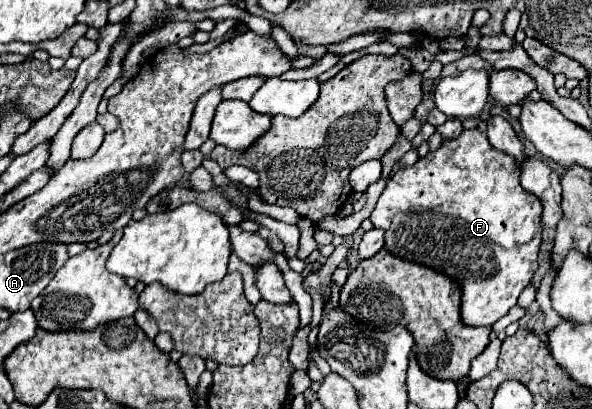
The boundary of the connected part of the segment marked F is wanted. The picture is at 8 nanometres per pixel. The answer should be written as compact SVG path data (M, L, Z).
M463 130L457 138L443 140L439 150L429 152L413 166L397 170L385 184L371 214L373 226L385 230L387 252L433 268L459 284L461 322L465 326L491 326L505 316L537 272L543 208L533 194L521 188L517 172L513 158L491 148L485 132Z

